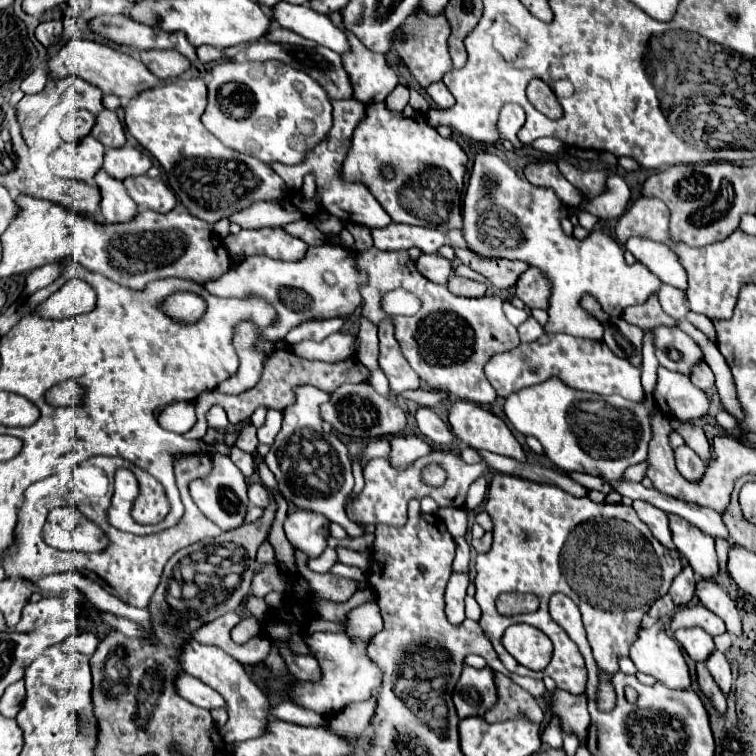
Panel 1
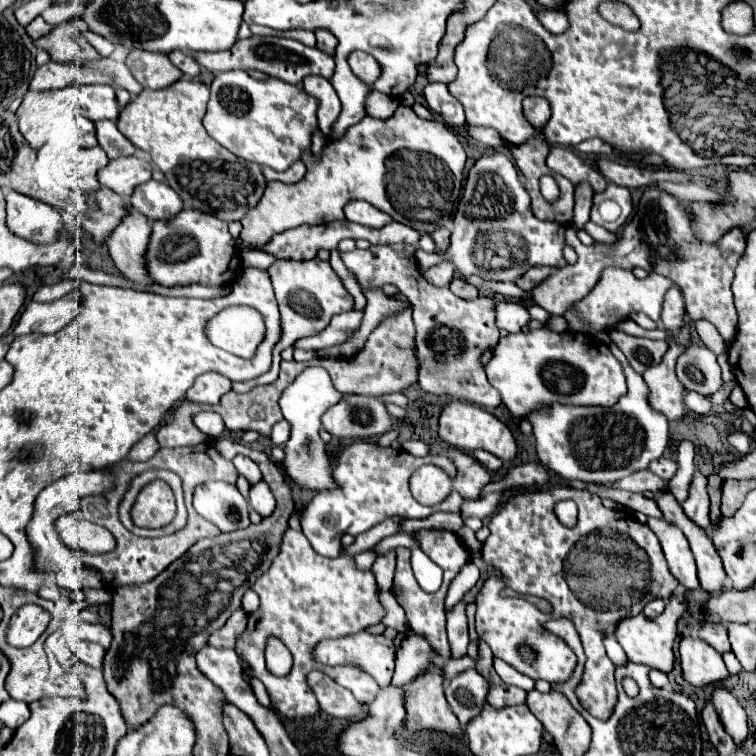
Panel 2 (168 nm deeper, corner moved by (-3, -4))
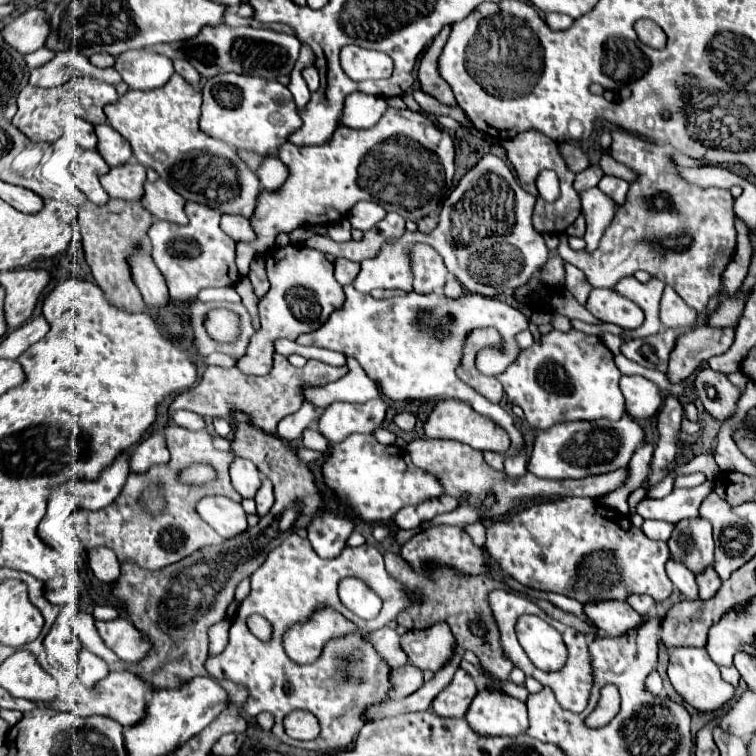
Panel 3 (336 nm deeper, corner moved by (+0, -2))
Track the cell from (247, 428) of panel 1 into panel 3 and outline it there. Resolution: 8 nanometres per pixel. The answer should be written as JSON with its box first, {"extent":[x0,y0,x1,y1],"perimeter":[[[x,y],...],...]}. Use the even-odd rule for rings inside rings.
{"extent":[229,458,261,498],"perimeter":[[[235,458],[229,466],[229,474],[231,474],[231,482],[235,486],[235,490],[243,496],[243,498],[253,498],[257,488],[261,486],[261,478],[259,478],[259,470],[251,460],[245,458]]]}

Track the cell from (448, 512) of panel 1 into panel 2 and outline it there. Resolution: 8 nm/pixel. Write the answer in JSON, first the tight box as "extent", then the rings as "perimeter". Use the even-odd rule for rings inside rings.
{"extent":[462,492,500,518],"perimeter":[[[492,492],[492,494],[486,494],[482,500],[466,500],[462,504],[462,518],[468,518],[468,516],[476,516],[476,518],[490,518],[496,508],[500,504],[500,494],[498,492]]]}

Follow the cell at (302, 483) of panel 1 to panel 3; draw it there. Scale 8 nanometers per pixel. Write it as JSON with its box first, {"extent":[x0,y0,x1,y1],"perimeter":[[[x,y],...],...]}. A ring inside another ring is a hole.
{"extent":[301,357,381,410],"perimeter":[[[347,357],[349,374],[341,380],[329,382],[325,386],[301,386],[303,400],[313,402],[317,410],[325,410],[329,404],[343,400],[343,402],[365,402],[381,398],[381,392],[377,390],[377,382],[373,382],[359,366],[359,362],[353,357]]]}

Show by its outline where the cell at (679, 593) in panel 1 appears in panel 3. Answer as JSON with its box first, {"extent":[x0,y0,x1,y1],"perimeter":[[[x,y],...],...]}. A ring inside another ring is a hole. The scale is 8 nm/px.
{"extent":[585,600,645,638],"perimeter":[[[617,600],[587,604],[585,612],[597,624],[597,628],[611,638],[625,636],[629,630],[635,630],[641,626],[641,622],[645,622],[645,616],[637,614],[627,602]]]}

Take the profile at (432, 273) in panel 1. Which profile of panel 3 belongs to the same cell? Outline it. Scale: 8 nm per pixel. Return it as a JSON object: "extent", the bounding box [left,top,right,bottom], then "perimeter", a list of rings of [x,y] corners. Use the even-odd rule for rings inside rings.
{"extent":[413,248,447,294],"perimeter":[[[419,248],[413,254],[413,290],[417,294],[429,294],[429,292],[441,292],[445,286],[447,270],[441,260],[441,256],[431,248]]]}

